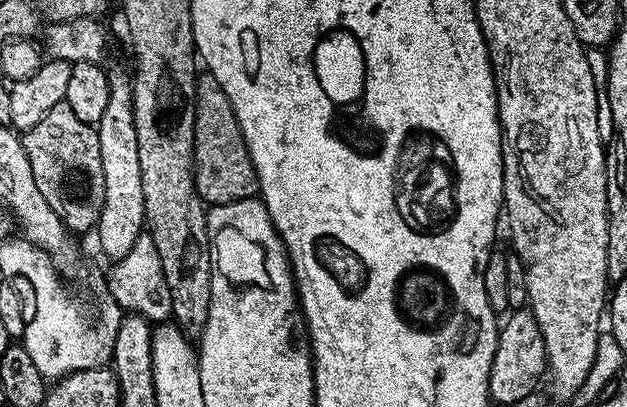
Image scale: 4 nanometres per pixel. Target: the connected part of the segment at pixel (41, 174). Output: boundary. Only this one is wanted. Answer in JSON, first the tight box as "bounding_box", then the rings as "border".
{"bounding_box":[24,102,104,233],"border":[[[62,102],[47,112],[43,122],[24,133],[25,153],[35,174],[39,194],[47,198],[47,206],[64,222],[70,233],[81,228],[81,188],[104,189],[103,162],[99,158],[99,138],[96,127],[75,118],[75,110]]]}

